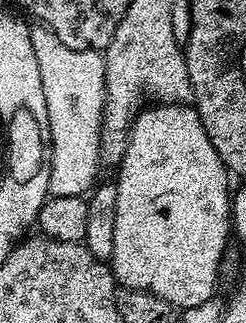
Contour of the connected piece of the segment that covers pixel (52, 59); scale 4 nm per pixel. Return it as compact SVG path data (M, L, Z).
M30 26L32 52L36 52L36 64L40 68L40 80L44 84L44 100L48 104L48 128L50 129L50 194L83 197L99 181L102 160L102 113L106 103L106 60L96 50L73 50L60 40L47 26Z

